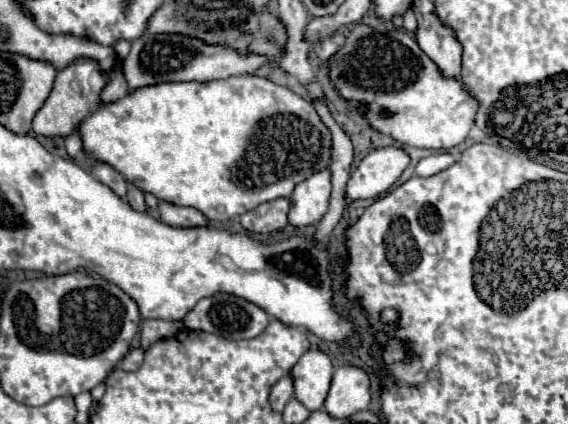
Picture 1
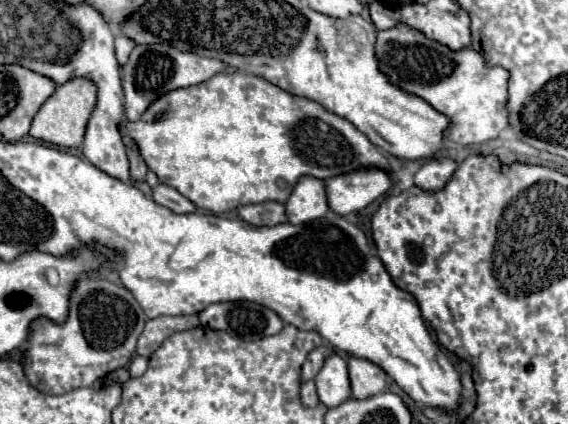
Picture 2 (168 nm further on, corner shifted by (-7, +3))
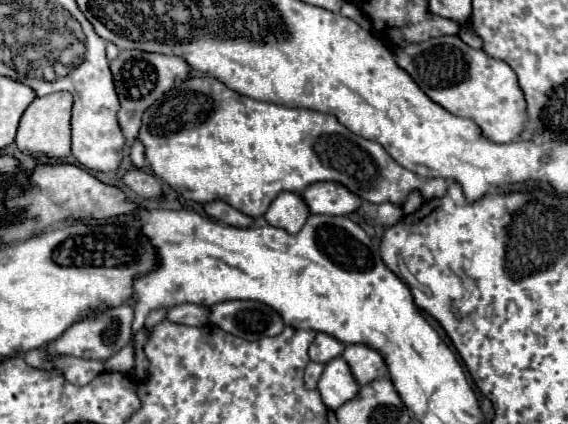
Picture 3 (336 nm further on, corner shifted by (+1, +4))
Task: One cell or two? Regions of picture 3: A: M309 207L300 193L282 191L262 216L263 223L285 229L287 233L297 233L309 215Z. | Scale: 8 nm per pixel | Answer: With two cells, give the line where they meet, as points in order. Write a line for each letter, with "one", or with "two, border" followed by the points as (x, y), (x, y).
A: one

